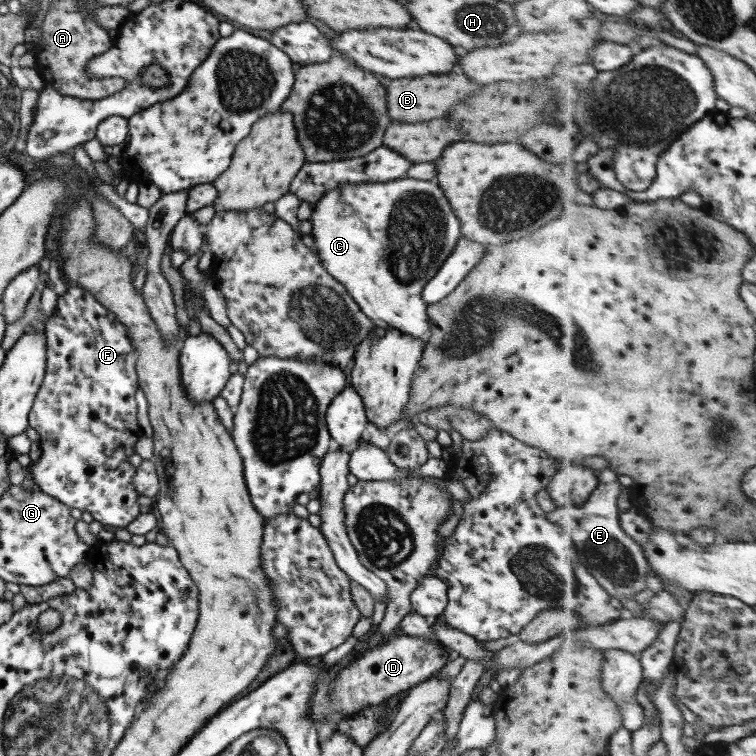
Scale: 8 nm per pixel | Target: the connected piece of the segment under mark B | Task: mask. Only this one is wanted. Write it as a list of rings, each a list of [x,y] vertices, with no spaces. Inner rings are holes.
[[[449,70],[446,73],[431,73],[422,77],[403,77],[390,80],[385,87],[385,106],[393,121],[418,123],[445,116],[449,106],[475,93],[480,85],[459,72]]]

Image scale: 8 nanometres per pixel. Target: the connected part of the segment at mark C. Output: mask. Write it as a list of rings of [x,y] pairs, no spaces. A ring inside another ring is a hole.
[[[403,178],[395,179],[387,182],[374,182],[374,183],[363,183],[359,184],[345,184],[345,186],[339,186],[337,190],[329,190],[329,192],[323,194],[319,198],[319,202],[315,202],[315,206],[311,208],[311,213],[308,219],[312,226],[312,232],[309,234],[315,243],[315,254],[319,258],[323,269],[339,284],[345,287],[345,290],[358,308],[361,313],[365,314],[374,321],[375,325],[383,328],[395,328],[403,334],[409,334],[411,338],[419,338],[423,343],[426,342],[428,337],[432,334],[432,326],[430,318],[426,312],[427,305],[421,299],[421,292],[423,285],[429,281],[441,267],[441,264],[445,261],[445,258],[450,256],[453,251],[457,240],[460,236],[460,228],[458,218],[453,214],[452,210],[449,210],[447,206],[447,200],[443,198],[443,192],[437,188],[437,184],[433,182],[423,182],[423,180],[415,178]]]

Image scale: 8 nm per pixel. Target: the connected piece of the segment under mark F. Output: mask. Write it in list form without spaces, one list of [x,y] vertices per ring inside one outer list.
[[[68,284],[66,290],[67,292],[65,292],[65,294],[58,296],[53,313],[44,320],[43,335],[45,335],[46,370],[28,414],[28,426],[36,430],[37,434],[39,434],[37,441],[40,446],[40,455],[35,462],[31,462],[25,467],[25,474],[31,474],[33,484],[37,485],[39,491],[57,499],[69,509],[75,508],[79,511],[87,512],[92,516],[92,520],[100,522],[102,525],[107,524],[115,527],[126,527],[129,522],[133,521],[133,519],[140,514],[137,503],[138,494],[137,491],[135,491],[135,487],[133,487],[133,483],[131,483],[135,469],[129,464],[129,456],[135,454],[135,442],[143,436],[143,432],[135,419],[136,405],[133,399],[138,386],[136,373],[134,372],[135,350],[133,350],[131,340],[129,336],[127,336],[127,328],[125,328],[121,322],[115,320],[115,314],[109,313],[103,306],[100,306],[96,300],[93,299],[93,296],[82,288]]]

